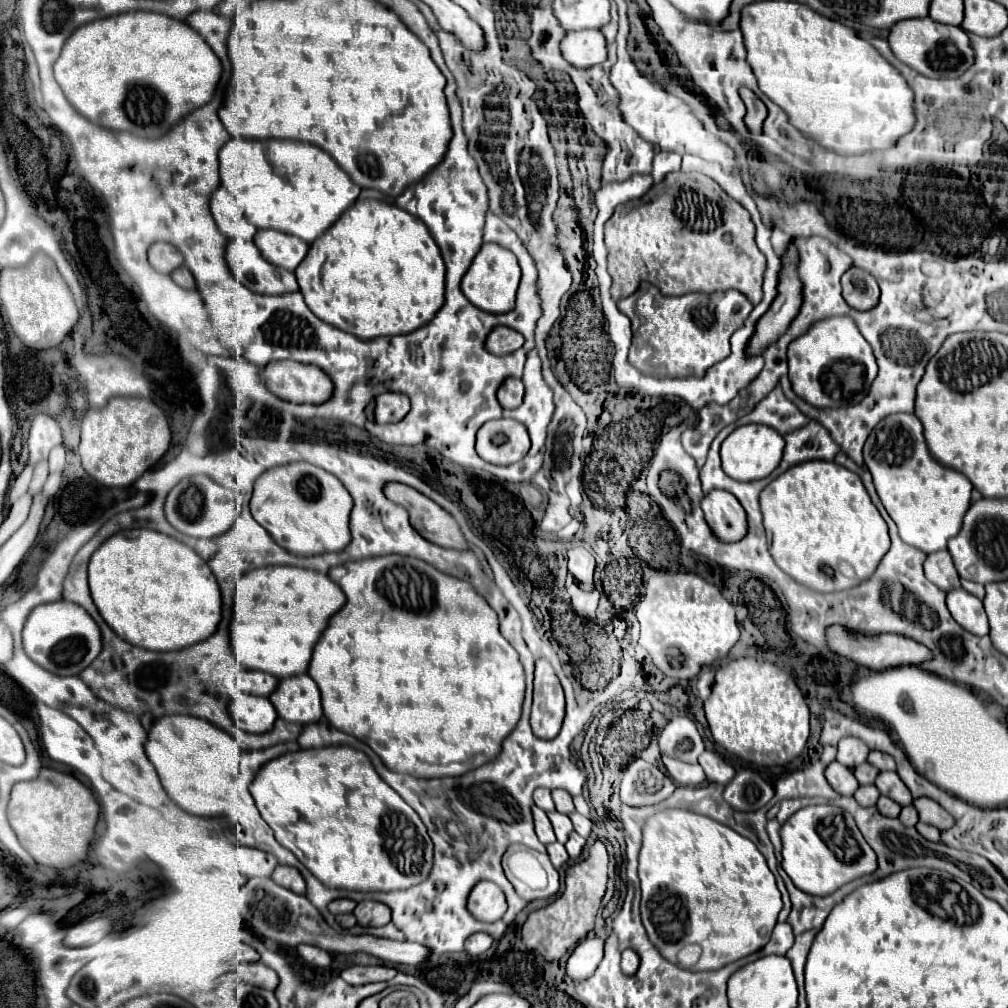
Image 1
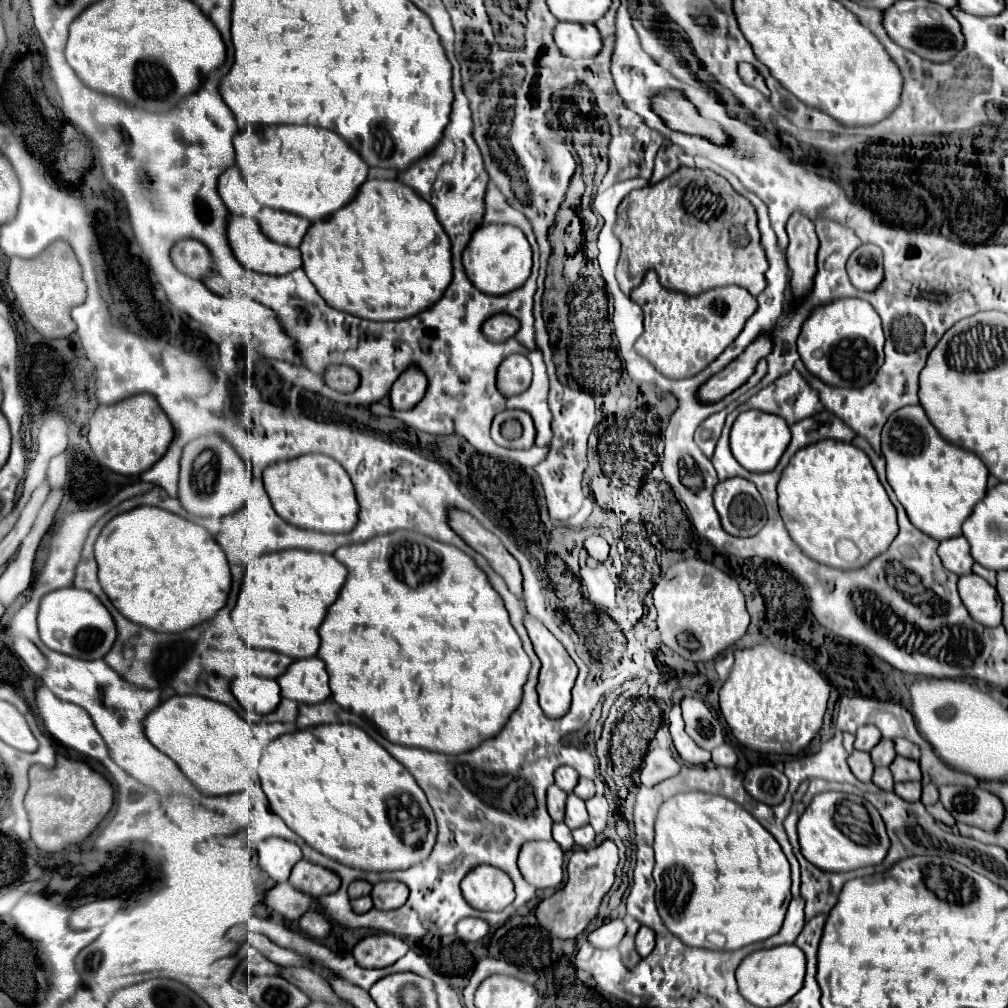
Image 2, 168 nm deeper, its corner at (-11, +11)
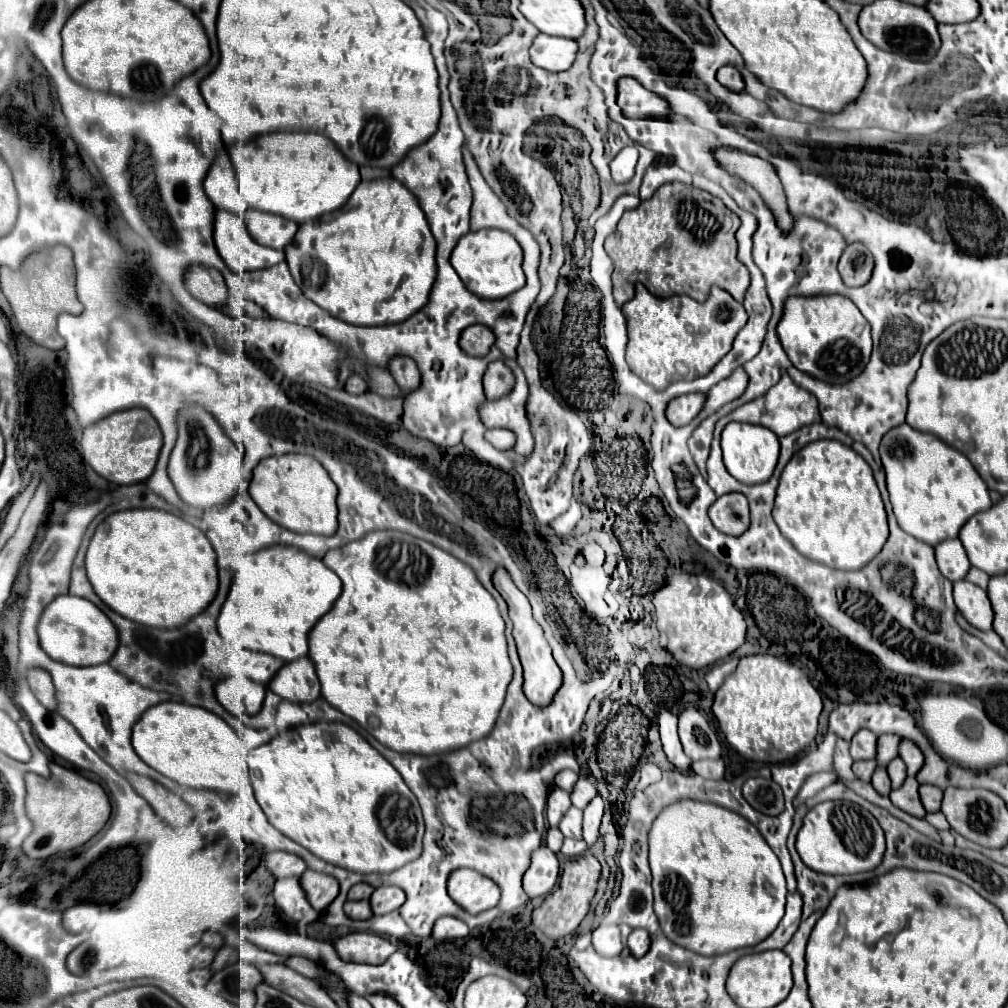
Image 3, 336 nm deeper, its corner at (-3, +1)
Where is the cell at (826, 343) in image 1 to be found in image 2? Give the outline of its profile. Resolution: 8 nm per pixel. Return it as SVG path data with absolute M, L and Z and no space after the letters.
M838 298L816 306L802 324L798 336L798 354L808 372L828 384L846 388L858 388L874 378L884 360L882 346L884 334L880 316L866 300L860 298Z

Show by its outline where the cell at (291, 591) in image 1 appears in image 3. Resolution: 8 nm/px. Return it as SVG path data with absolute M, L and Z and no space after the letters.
M294 546L264 548L258 554L248 554L242 560L242 564L234 576L230 594L228 594L228 598L220 610L218 622L216 622L218 634L224 642L232 644L234 648L246 648L252 652L270 654L284 662L298 660L308 654L308 632L322 618L322 614L330 612L332 604L340 596L340 590L342 590L340 578L330 568L326 568L322 560L310 558Z

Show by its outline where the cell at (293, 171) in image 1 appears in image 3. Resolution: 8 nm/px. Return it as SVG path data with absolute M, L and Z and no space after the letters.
M272 132L252 138L250 142L234 144L228 148L230 158L236 168L236 178L240 184L240 194L254 210L264 210L290 218L292 222L310 222L328 212L334 212L346 204L354 188L360 184L360 172L354 162L348 162L344 154L330 142L330 138L316 132Z

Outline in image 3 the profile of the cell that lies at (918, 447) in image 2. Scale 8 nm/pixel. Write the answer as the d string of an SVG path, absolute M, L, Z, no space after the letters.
M906 422L882 438L880 458L900 528L930 546L956 538L966 520L992 506L984 480L962 452L932 434L910 428Z

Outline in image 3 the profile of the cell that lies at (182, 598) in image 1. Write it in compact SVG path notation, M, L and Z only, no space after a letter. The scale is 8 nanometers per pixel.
M124 510L110 514L94 532L86 552L88 580L100 600L120 616L150 628L178 628L210 606L218 590L216 554L202 530L164 510Z

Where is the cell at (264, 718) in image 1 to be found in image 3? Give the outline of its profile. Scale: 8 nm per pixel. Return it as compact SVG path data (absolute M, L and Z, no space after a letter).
M224 678L216 686L218 702L238 718L254 716L262 710L266 696L266 686L250 680L250 678Z

